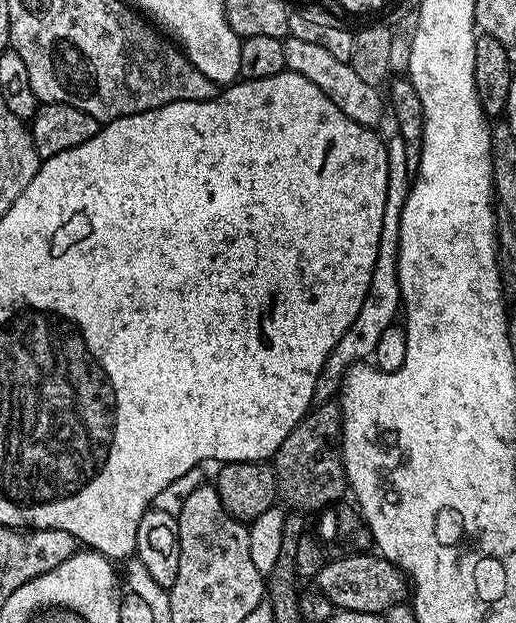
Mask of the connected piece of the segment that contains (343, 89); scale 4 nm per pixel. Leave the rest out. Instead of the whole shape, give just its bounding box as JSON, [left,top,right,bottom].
[283,36,385,127]

